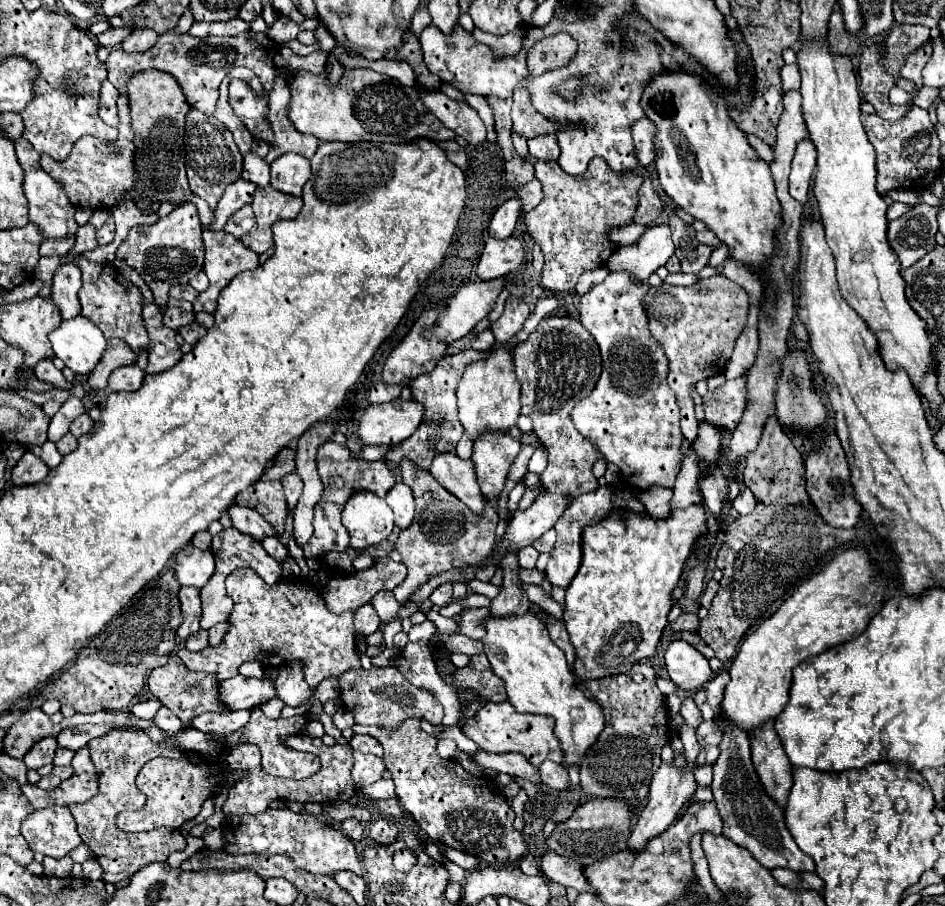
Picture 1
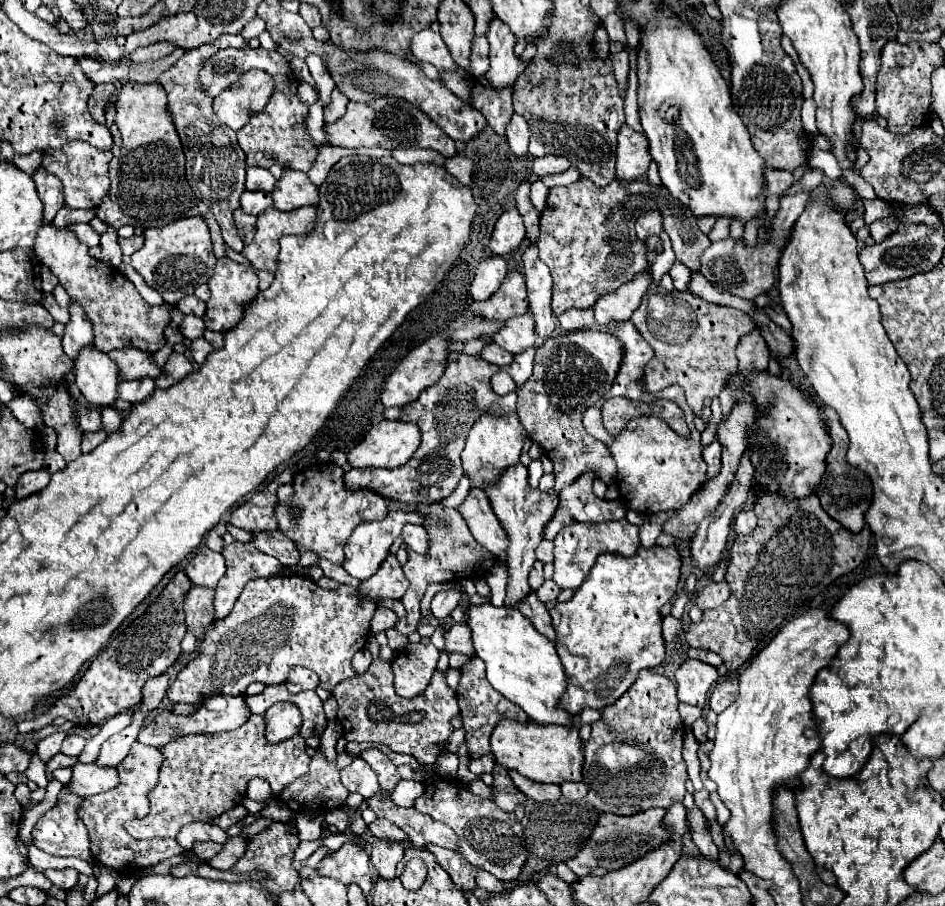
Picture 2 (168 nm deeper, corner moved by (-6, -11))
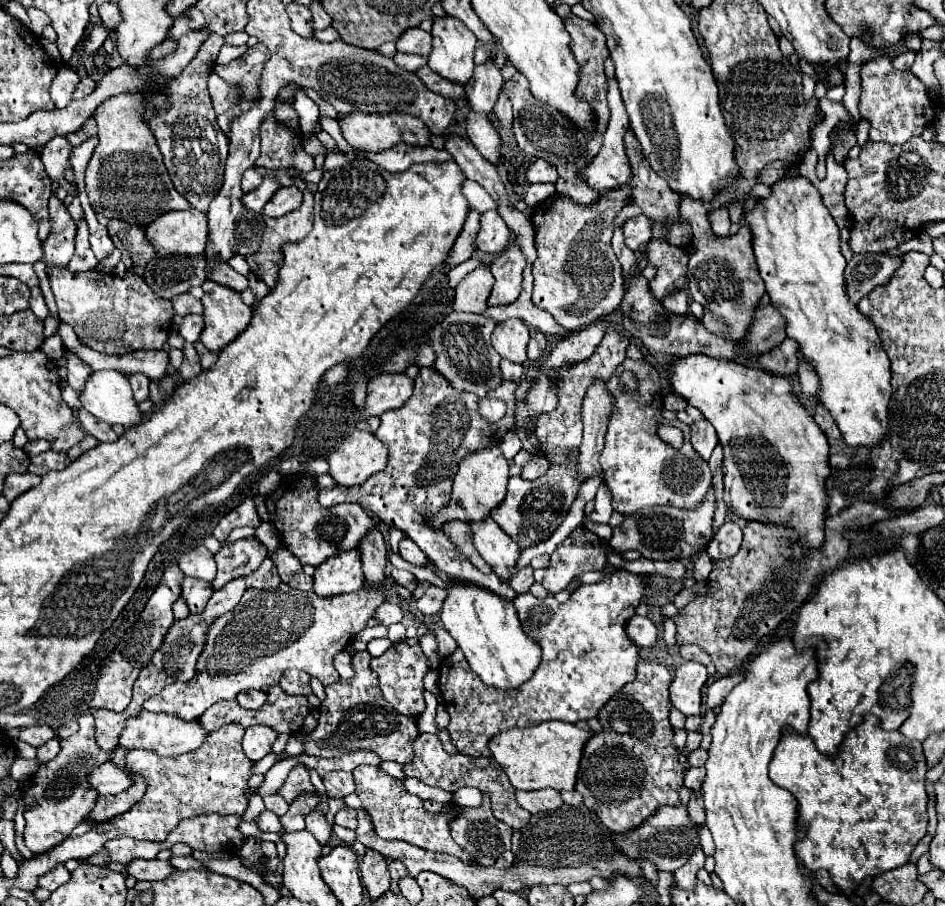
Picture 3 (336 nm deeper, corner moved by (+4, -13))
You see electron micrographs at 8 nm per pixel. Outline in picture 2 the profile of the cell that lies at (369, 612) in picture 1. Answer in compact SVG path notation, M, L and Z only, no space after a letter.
M377 607L375 615L373 615L373 621L371 621L371 633L379 633L379 631L385 631L389 627L393 627L397 623L397 615L393 609L387 609L387 607Z

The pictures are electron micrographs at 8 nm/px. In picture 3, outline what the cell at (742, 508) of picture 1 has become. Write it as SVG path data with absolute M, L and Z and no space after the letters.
M725 521L713 541L707 545L707 553L711 559L723 559L731 557L739 551L743 539L743 531L735 521Z

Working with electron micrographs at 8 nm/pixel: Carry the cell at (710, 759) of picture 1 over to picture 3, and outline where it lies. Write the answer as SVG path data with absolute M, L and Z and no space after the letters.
M689 767L685 773L685 787L691 791L701 791L701 783L705 777L705 767Z

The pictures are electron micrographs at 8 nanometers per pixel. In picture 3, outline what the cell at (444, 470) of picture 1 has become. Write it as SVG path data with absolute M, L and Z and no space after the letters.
M485 517L483 521L471 521L469 525L475 549L503 581L509 581L509 571L519 559L517 543L509 539L507 533L491 517Z

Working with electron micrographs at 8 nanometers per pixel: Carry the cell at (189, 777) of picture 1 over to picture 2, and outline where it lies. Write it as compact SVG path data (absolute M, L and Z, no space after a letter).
M251 715L245 725L235 731L217 735L189 735L161 747L163 765L159 769L159 785L151 791L151 811L139 821L129 821L125 829L135 839L171 837L193 821L211 821L223 811L239 805L245 795L247 781L261 777L269 781L273 794L278 796L293 779L309 769L305 739L295 735L285 743L265 743L263 715Z

